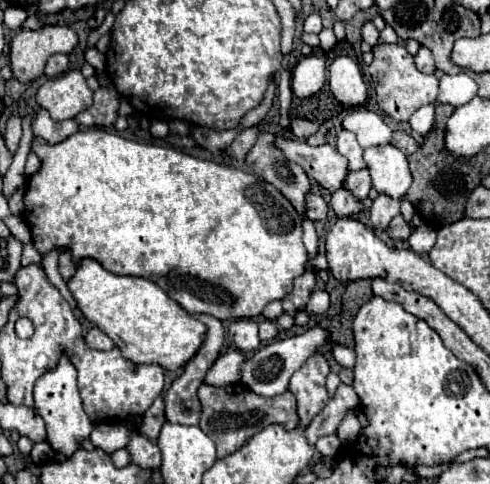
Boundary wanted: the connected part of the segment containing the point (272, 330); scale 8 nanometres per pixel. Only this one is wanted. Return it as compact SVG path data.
M262 321L260 323L260 339L262 341L272 341L278 335L278 329L272 321Z

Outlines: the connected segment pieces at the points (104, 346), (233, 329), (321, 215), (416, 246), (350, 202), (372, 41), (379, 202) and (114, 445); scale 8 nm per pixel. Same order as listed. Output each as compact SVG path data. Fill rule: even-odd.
M92 327L92 329L86 333L84 341L86 341L86 345L88 345L90 349L100 349L100 351L114 349L112 339L110 339L110 337L108 337L104 331L100 331L98 327Z
M236 319L236 321L232 321L230 327L228 327L228 335L230 335L232 343L244 353L256 351L260 347L258 323L254 319Z
M310 193L306 197L306 217L312 221L324 221L328 215L328 203L320 197Z
M420 225L420 227L416 227L412 231L408 243L410 243L412 251L424 255L424 253L428 253L434 247L434 243L436 243L436 231L430 229L428 225Z
M338 189L332 193L330 207L334 209L334 213L338 217L350 217L360 211L360 201L352 193L348 193L346 189Z
M372 21L364 25L364 29L362 29L362 39L364 39L370 47L374 47L374 45L378 43L378 35L380 35L380 33L378 33L378 29L374 27Z
M378 195L370 207L370 223L376 229L386 229L388 223L400 215L400 201L388 197L388 195Z
M116 421L98 423L90 433L90 441L94 443L94 447L102 447L106 453L114 453L126 447L126 443L130 441L130 433L132 429L124 423L116 423Z

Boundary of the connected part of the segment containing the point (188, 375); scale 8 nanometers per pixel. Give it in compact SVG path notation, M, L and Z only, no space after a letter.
M196 313L194 315L196 319L200 319L204 325L206 325L206 339L202 343L202 347L196 351L196 355L184 365L184 375L178 377L172 387L168 389L164 401L166 401L166 419L170 423L182 423L182 425L196 425L198 419L200 419L200 403L198 403L198 397L196 397L196 389L202 385L202 379L206 375L206 371L210 369L210 365L218 359L218 353L220 353L220 347L222 347L222 341L224 341L224 327L222 327L222 321L212 317L212 315L206 315L206 313Z

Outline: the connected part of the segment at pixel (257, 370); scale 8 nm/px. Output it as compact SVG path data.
M314 325L310 331L306 331L304 335L298 337L288 337L288 339L280 339L274 343L268 343L264 347L260 347L250 359L244 361L242 369L240 369L240 377L242 383L252 391L258 393L262 397L274 397L280 393L288 391L288 381L292 377L294 371L298 371L306 359L310 355L314 355L322 345L328 343L328 331L320 325Z

